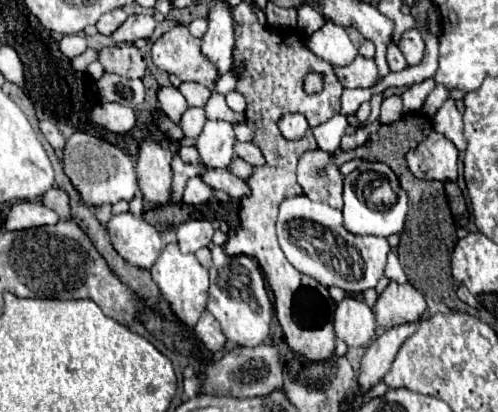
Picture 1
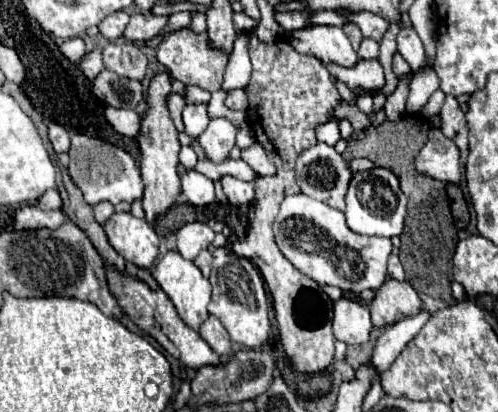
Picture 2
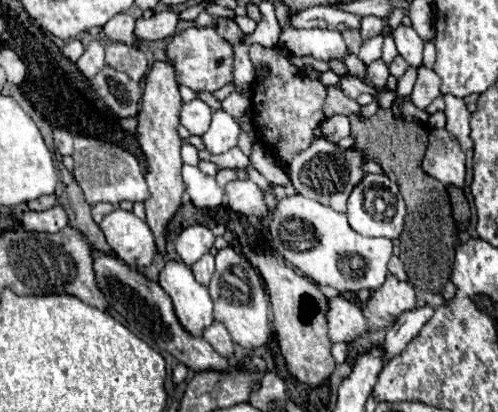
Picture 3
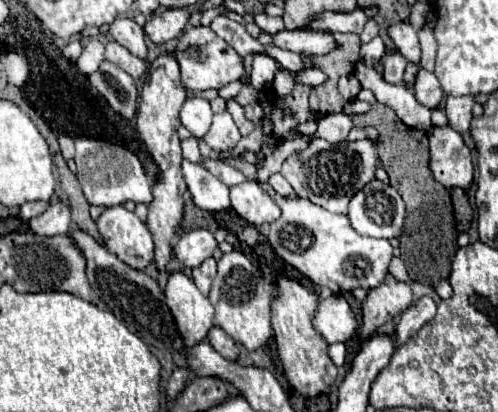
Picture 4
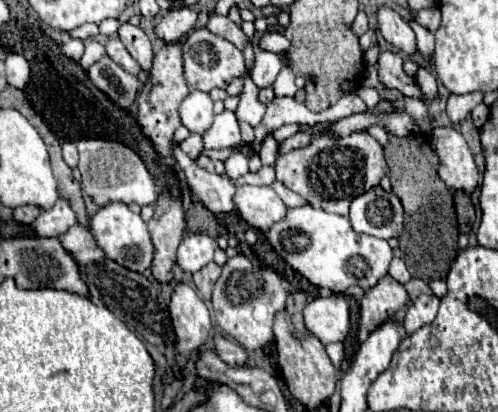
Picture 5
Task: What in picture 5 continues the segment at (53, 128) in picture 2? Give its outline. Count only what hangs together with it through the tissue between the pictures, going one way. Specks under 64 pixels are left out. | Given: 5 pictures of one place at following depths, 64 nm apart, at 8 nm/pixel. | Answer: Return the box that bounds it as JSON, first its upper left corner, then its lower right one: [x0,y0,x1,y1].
[62,142,78,168]

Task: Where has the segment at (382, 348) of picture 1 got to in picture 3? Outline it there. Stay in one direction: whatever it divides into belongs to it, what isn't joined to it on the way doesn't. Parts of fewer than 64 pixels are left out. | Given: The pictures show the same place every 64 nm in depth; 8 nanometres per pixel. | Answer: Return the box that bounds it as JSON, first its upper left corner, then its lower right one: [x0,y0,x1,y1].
[384,304,434,358]

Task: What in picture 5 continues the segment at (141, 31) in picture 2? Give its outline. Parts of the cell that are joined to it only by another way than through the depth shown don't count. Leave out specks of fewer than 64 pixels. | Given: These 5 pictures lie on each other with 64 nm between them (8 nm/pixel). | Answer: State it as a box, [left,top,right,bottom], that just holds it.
[156,8,198,42]

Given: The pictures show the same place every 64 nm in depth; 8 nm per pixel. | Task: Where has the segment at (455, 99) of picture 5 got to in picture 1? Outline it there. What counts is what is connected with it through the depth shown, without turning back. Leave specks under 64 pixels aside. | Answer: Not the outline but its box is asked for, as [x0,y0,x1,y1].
[434,96,466,156]

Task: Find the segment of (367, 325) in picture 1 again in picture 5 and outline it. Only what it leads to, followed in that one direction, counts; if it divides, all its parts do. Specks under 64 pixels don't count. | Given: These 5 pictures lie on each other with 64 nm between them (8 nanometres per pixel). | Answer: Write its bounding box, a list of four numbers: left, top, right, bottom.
[304,294,350,344]

